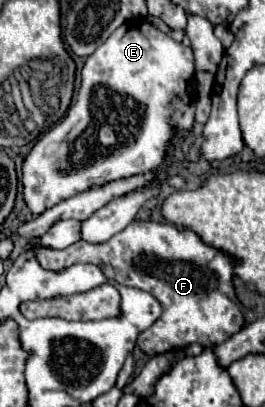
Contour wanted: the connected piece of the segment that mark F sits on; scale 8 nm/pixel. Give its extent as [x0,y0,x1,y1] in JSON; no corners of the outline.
[36,220,244,356]

